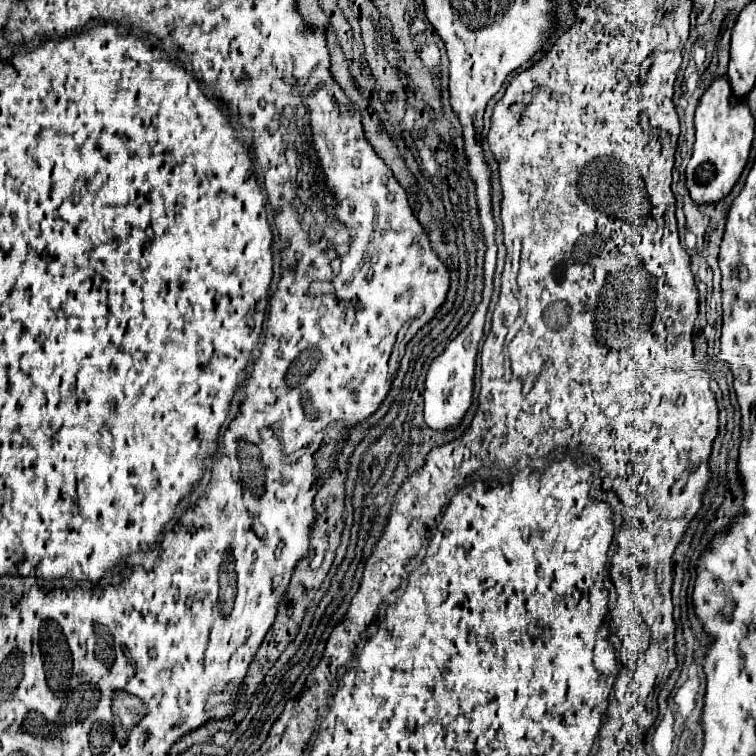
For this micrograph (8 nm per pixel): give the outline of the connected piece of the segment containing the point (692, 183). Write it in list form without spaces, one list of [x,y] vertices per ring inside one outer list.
[[[728,77],[714,79],[698,101],[694,113],[694,149],[686,167],[686,187],[696,205],[716,203],[740,179],[754,139],[754,117],[746,99],[734,95]]]

